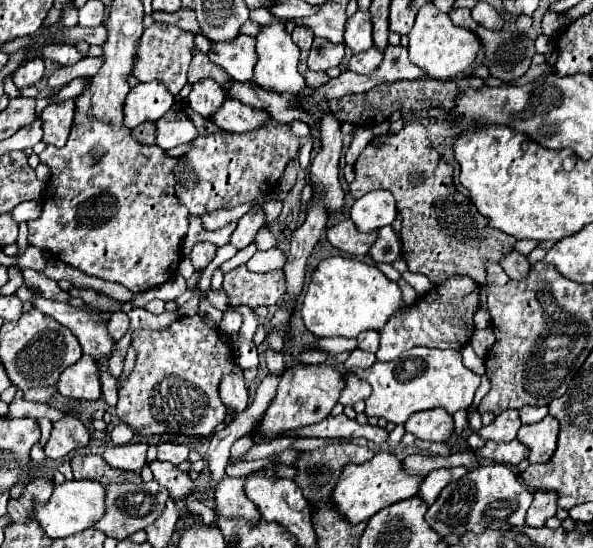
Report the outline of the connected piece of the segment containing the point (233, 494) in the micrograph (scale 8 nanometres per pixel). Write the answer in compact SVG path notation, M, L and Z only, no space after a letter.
M226 477L218 483L214 491L216 521L212 521L210 527L218 527L220 519L246 519L252 525L262 521L262 513L258 513L258 507L246 497L244 485L246 477Z

